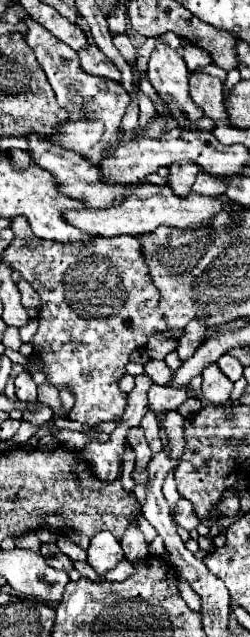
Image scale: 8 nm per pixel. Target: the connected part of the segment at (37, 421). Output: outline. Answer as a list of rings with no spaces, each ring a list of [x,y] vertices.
[[[40,402],[37,404],[37,408],[34,412],[25,411],[23,413],[22,420],[27,420],[36,426],[42,426],[53,417],[53,411]]]

